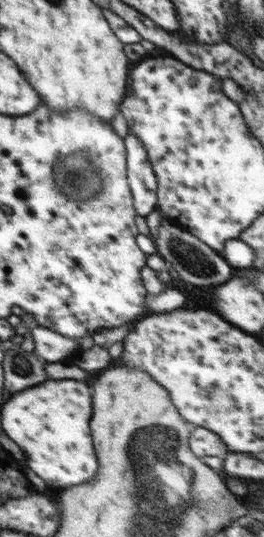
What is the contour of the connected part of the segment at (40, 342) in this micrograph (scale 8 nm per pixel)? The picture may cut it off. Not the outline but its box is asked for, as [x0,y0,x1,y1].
[29,325,82,362]

